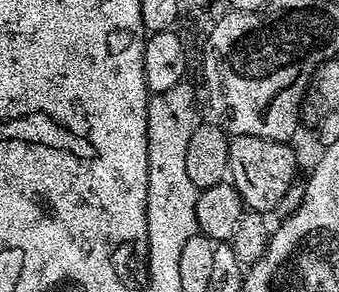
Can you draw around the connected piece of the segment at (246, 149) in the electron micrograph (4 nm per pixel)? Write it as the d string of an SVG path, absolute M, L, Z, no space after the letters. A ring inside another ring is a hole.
M235 135L230 139L226 166L228 181L236 189L236 193L240 193L243 204L249 210L273 212L280 197L284 197L284 193L288 193L288 189L299 178L298 155L292 148L290 143L251 135Z

